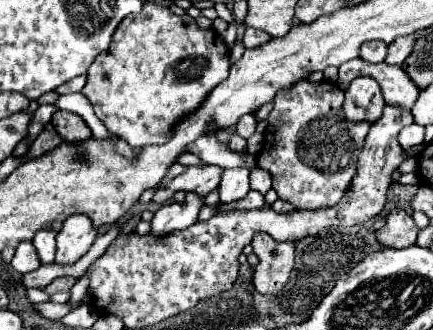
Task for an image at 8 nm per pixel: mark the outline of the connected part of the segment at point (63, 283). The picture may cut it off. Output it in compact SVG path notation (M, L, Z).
M70 276L59 277L44 287L42 291L50 295L60 291L69 291L77 280L78 279Z

